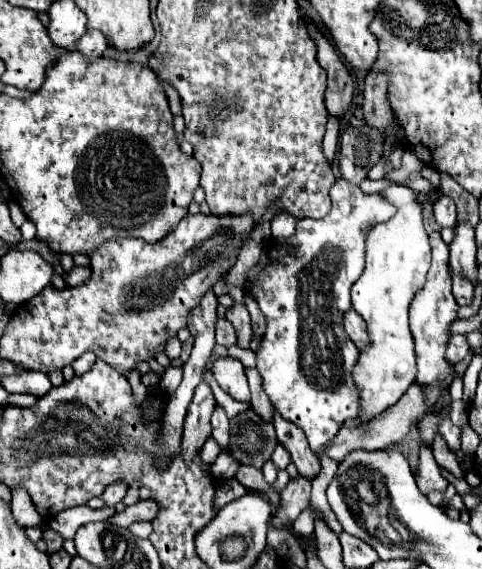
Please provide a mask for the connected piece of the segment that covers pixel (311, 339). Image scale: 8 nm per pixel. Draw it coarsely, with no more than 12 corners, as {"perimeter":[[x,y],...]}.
{"perimeter":[[337,179],[245,273],[261,387],[317,453],[357,415],[343,331],[395,215]]}

